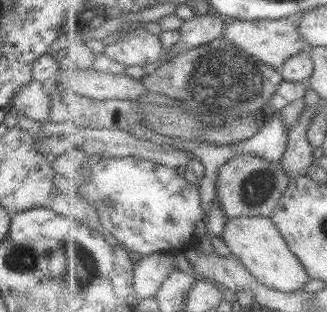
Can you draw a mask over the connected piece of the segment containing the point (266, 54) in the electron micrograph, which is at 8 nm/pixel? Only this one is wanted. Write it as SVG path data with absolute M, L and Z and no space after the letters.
M300 17L283 18L279 20L259 19L241 20L236 19L226 28L225 38L231 40L237 48L247 52L249 56L258 59L276 70L281 71L290 58L311 47L310 43L301 34Z

